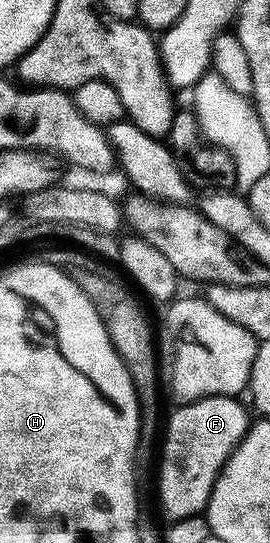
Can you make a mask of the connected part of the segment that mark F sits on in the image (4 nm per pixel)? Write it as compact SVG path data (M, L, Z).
M206 396L204 400L198 400L192 404L185 404L174 409L171 421L166 421L167 437L162 437L163 461L159 464L159 500L163 503L163 512L168 521L189 518L200 515L206 509L211 488L215 485L215 479L219 476L223 464L231 457L243 435L249 427L247 412L239 405L240 401L234 396Z

